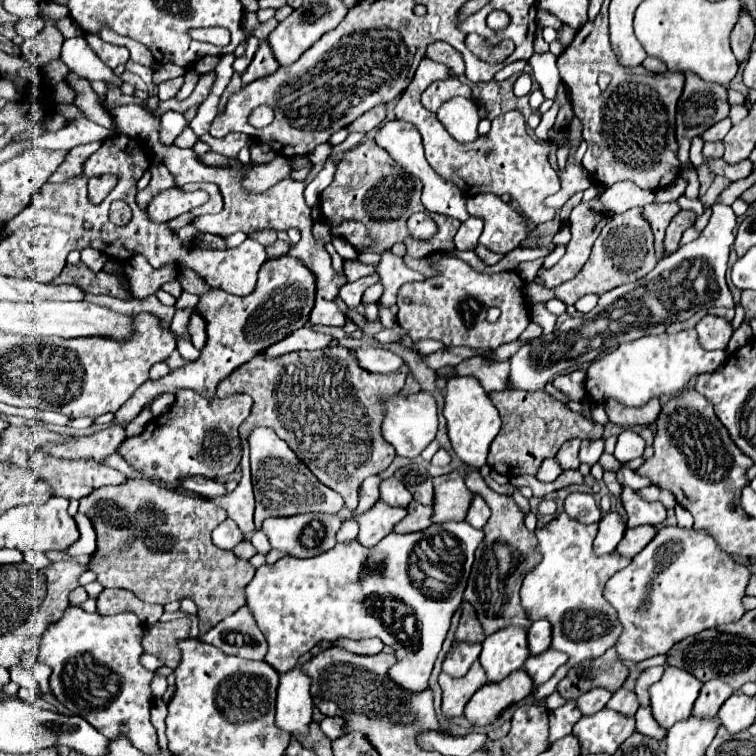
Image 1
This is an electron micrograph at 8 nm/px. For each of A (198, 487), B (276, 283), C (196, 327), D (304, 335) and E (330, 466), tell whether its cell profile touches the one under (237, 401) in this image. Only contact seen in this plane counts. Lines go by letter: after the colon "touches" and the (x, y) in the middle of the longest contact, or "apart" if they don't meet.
A: touches (201, 476)
B: touches (196, 392)
C: apart
D: apart
E: touches (249, 411)

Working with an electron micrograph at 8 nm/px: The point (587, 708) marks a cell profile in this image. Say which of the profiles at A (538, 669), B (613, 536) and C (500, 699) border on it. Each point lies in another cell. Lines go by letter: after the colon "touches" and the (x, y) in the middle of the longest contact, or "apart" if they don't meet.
A: apart
B: apart
C: apart

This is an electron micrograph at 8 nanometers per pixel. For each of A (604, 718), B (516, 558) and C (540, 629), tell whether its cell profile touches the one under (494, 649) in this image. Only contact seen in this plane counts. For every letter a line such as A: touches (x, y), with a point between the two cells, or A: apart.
A: apart
B: touches (507, 626)
C: touches (528, 643)

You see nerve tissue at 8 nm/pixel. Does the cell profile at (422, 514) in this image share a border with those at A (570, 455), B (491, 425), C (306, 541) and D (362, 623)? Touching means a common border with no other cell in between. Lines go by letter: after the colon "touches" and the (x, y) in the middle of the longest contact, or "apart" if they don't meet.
A: apart
B: apart
C: apart
D: touches (413, 532)

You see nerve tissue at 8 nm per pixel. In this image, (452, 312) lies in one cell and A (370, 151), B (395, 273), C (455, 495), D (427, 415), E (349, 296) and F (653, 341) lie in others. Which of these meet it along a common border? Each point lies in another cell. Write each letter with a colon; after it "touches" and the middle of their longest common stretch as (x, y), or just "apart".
A: touches (437, 252)
B: touches (405, 283)
C: apart
D: apart
E: apart
F: apart

